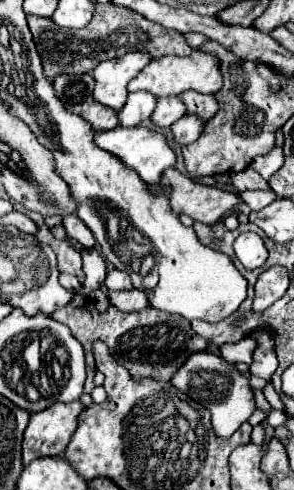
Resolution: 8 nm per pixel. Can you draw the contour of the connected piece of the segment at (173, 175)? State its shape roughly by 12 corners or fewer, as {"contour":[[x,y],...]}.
{"contour":[[176,169],[162,185],[172,185],[174,213],[218,223],[236,205],[238,193],[198,185]]}

